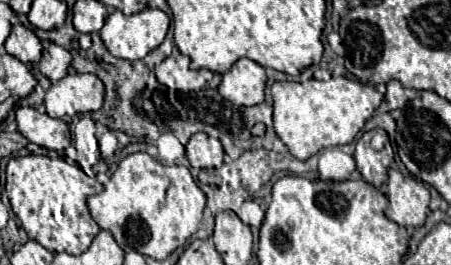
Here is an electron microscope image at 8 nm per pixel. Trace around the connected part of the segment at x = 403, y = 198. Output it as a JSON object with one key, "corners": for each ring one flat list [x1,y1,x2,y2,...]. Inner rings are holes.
{"corners":[[389,169,385,194,389,198,389,206,385,210,387,218,405,228,421,228,425,224,425,216,429,212,429,190,421,180]]}

